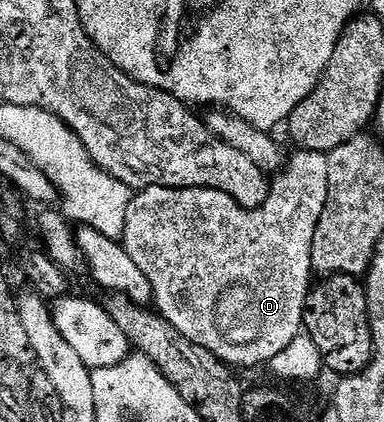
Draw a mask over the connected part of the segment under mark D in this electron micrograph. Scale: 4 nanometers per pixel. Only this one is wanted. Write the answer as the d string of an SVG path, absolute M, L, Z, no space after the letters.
M298 150L295 153L291 160L289 157L285 167L273 177L268 198L260 208L242 208L228 194L211 188L166 188L159 182L141 189L130 201L125 232L120 238L120 243L132 258L132 262L136 262L140 270L144 270L144 274L154 288L156 308L162 317L172 322L172 326L176 326L176 330L180 330L184 338L196 342L196 346L204 346L204 350L221 356L225 364L237 366L239 369L240 367L250 368L253 364L269 365L270 360L276 358L276 354L280 354L280 350L284 350L288 342L295 340L303 331L302 319L306 313L306 300L310 296L312 287L312 279L310 280L310 276L312 277L312 244L330 197L330 183L328 182L330 157L324 152Z

